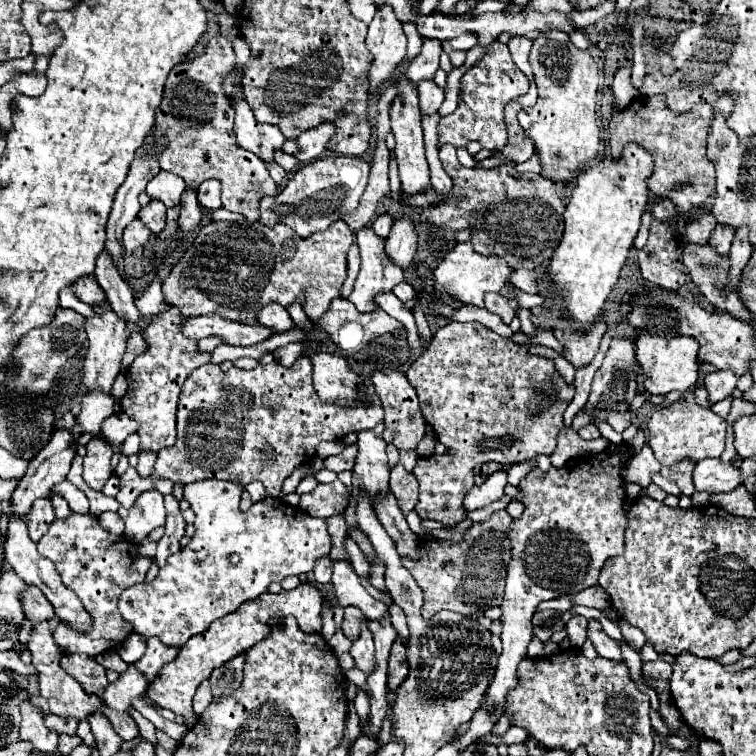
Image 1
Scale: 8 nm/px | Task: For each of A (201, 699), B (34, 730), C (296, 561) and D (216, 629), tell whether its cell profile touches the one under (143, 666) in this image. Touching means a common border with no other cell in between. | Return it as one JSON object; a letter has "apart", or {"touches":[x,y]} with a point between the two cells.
{"A":"apart","B":"apart","C":{"touches":[163,643]},"D":{"touches":[164,665]}}

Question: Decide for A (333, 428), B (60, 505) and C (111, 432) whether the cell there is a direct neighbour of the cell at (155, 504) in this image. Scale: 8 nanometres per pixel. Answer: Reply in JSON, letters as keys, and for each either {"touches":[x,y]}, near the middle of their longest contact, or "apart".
{"A":{"touches":[136,499]},"B":"apart","C":"apart"}

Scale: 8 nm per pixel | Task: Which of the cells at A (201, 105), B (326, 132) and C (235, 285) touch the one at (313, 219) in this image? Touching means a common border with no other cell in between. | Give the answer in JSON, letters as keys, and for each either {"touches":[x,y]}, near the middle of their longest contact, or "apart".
{"A":{"touches":[260,201]},"B":{"touches":[315,160]},"C":{"touches":[294,229]}}

